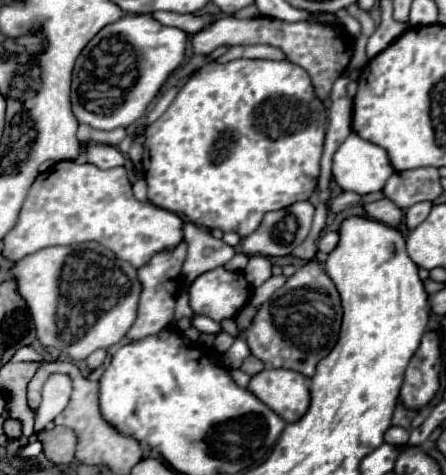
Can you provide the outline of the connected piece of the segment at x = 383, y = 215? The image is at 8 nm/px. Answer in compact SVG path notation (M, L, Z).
M388 199L366 203L362 207L364 207L366 217L370 217L374 221L380 221L380 223L386 223L390 227L396 227L404 217L404 213L396 205L392 205L392 201L388 201Z

